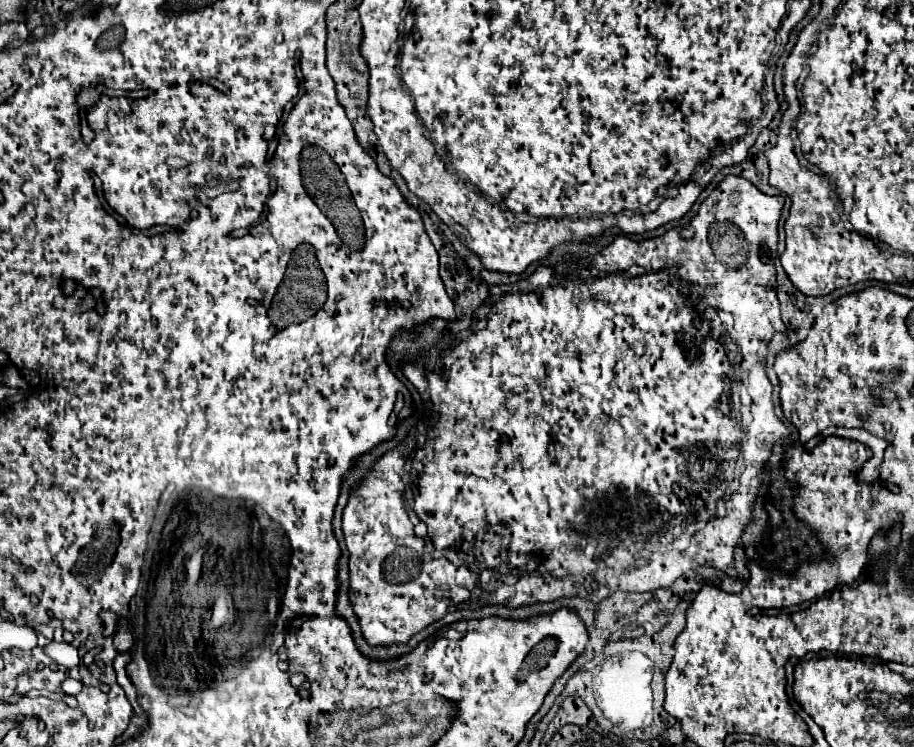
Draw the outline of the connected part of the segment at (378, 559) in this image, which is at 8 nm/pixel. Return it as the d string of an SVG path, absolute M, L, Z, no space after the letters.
M396 450L385 455L377 461L372 473L364 477L362 485L350 495L350 501L342 515L342 531L346 547L350 551L350 599L354 613L360 619L362 633L370 645L406 643L414 633L438 621L456 603L474 599L476 583L479 583L479 573L472 573L467 566L456 567L446 557L434 559L434 553L428 551L428 539L414 535L414 527L404 501L402 476L405 474L406 460Z

